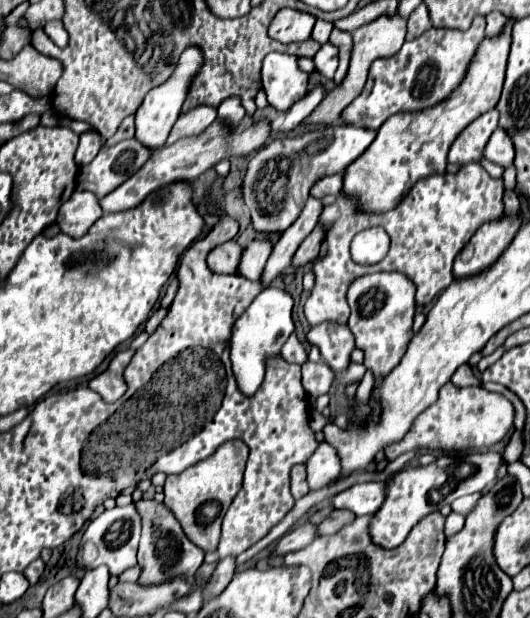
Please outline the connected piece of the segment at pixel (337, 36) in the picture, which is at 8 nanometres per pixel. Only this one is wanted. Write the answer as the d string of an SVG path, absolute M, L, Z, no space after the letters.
M332 30L330 44L334 44L340 50L340 64L338 64L338 70L334 76L334 82L340 84L348 72L348 62L350 62L350 52L352 52L352 34L342 32L342 30Z

